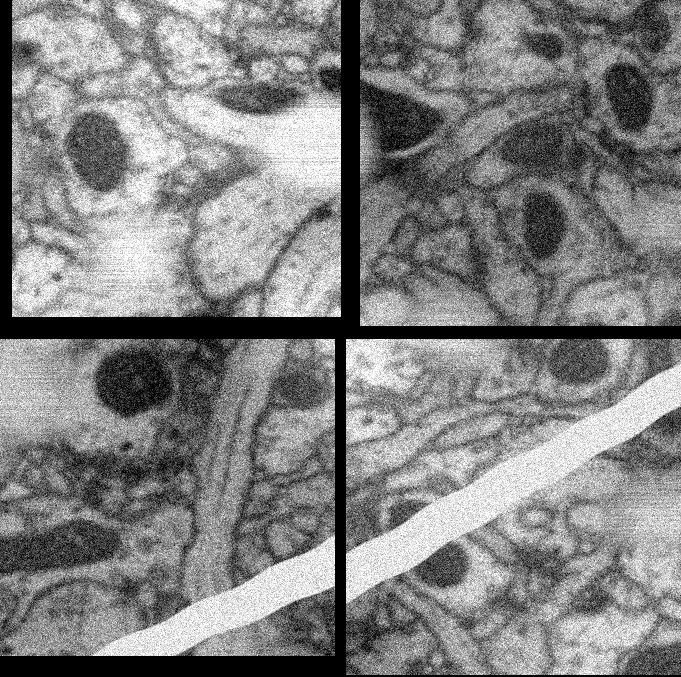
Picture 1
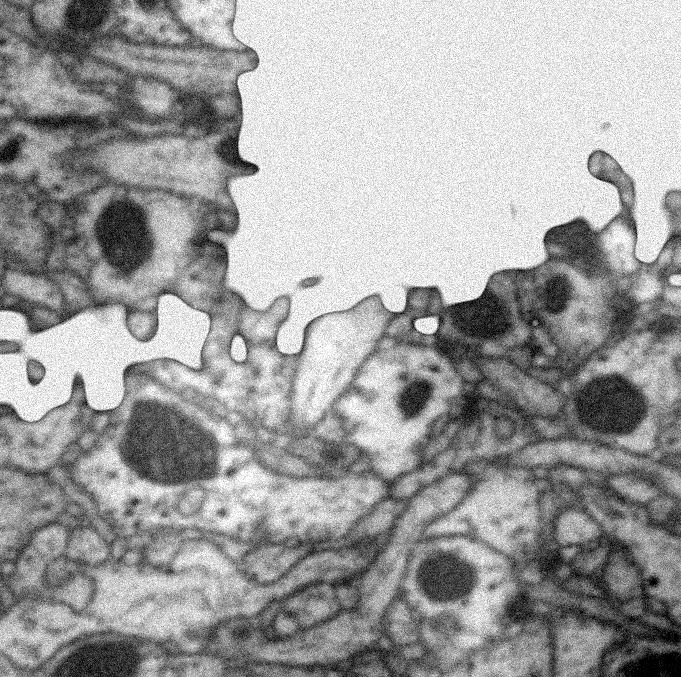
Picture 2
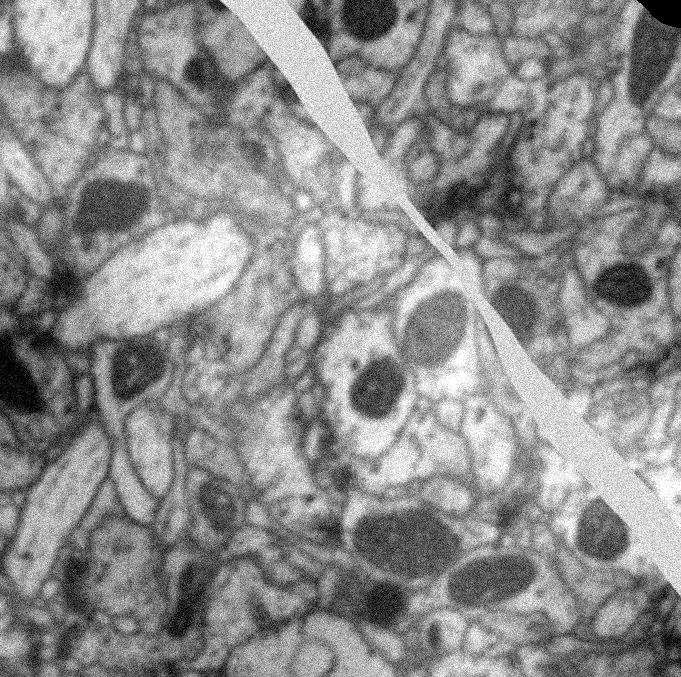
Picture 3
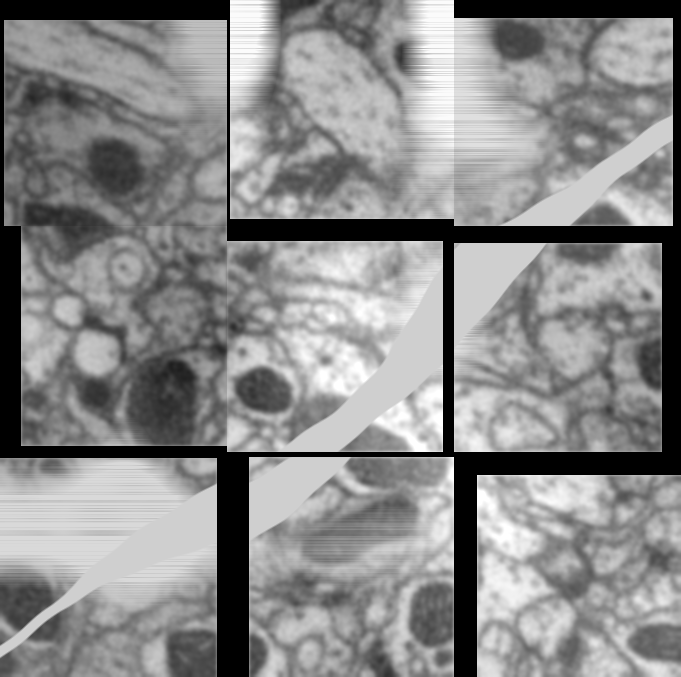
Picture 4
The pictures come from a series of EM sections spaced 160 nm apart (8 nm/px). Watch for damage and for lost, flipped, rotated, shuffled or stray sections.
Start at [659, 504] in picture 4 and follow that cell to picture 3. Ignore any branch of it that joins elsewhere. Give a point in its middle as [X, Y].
[471, 17]

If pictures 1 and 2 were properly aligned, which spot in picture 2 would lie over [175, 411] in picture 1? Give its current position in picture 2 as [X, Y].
[212, 477]

